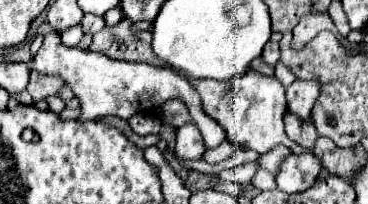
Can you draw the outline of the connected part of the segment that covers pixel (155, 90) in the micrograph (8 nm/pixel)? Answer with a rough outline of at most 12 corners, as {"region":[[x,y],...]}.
{"region":[[46,34],[32,66],[60,76],[82,122],[154,114],[182,96],[206,148],[226,140],[170,66],[114,60]]}

